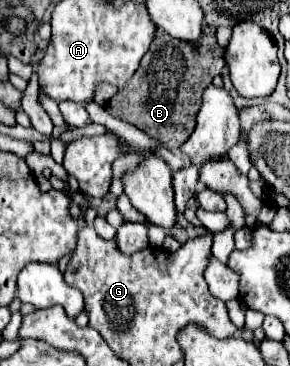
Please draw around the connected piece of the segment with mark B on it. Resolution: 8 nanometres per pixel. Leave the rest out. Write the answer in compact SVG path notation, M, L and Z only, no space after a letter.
M202 29L196 43L180 41L170 35L158 35L152 43L152 53L146 53L140 61L134 77L108 101L106 109L110 115L136 125L146 135L158 139L164 147L176 151L186 137L194 131L194 121L200 109L202 93L212 83L216 73L222 73L226 59L214 35Z

